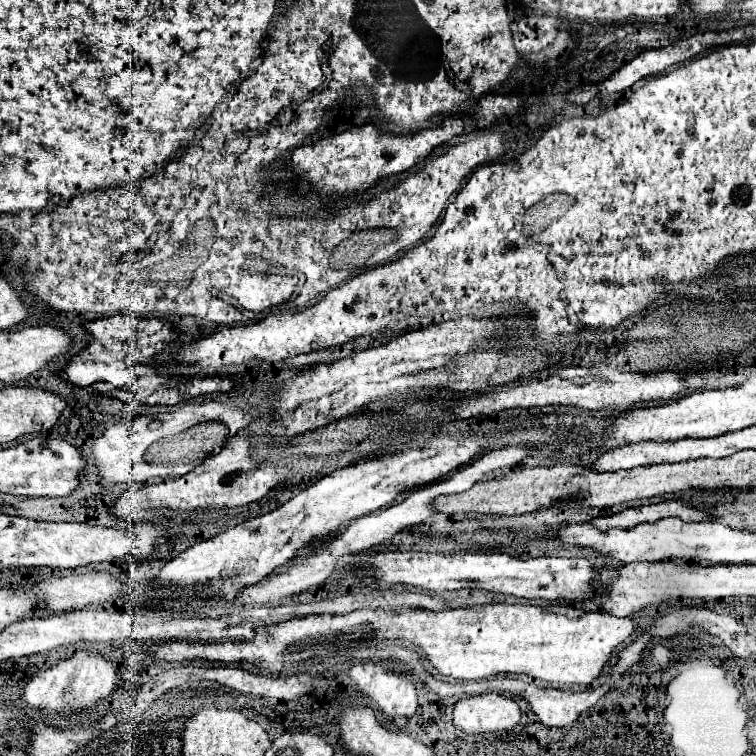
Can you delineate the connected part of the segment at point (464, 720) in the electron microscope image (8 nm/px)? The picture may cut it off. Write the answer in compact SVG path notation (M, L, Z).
M486 693L460 699L454 707L454 727L466 735L510 731L520 721L520 707L500 693Z

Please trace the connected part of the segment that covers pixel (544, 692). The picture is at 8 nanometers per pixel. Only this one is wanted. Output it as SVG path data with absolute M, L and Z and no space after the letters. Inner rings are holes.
M604 687L594 691L556 691L556 689L530 689L534 697L532 711L536 713L538 721L546 727L568 727L572 725L584 711L596 705L596 701L602 697Z

